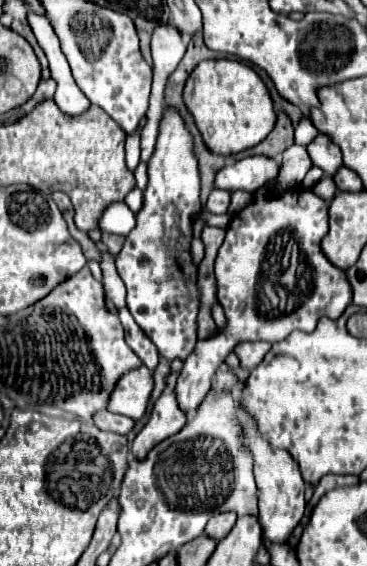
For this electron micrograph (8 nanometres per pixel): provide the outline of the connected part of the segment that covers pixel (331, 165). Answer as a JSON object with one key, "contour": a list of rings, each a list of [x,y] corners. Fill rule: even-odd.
{"contour":[[[319,135],[313,143],[309,143],[307,151],[313,159],[313,165],[321,167],[327,173],[327,177],[335,177],[335,173],[343,167],[341,151],[325,135]]]}

